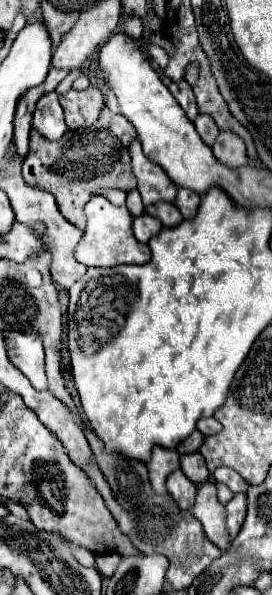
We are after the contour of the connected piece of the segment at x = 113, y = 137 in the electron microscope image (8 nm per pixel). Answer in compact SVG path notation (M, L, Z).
M108 107L102 109L100 119L90 129L82 129L82 135L78 131L66 131L62 139L48 141L36 129L32 129L32 133L30 133L30 151L28 151L26 163L22 163L24 181L28 185L34 185L36 189L44 189L44 191L52 193L56 197L58 209L66 217L66 221L70 221L78 229L84 229L86 227L84 205L88 203L94 189L98 189L98 187L116 187L116 189L122 189L122 191L136 189L136 177L130 169L130 155L128 155L128 143L134 137L136 137L136 131L130 125L130 121L124 119L122 115L114 115Z

